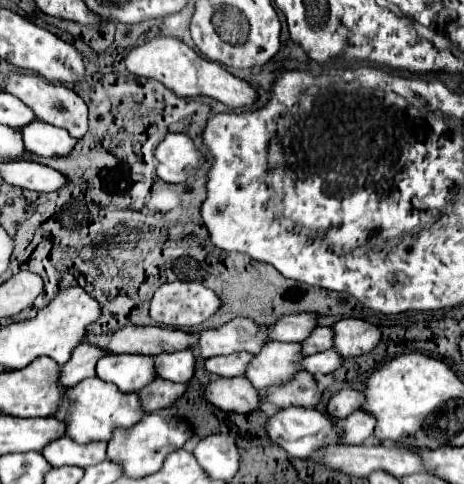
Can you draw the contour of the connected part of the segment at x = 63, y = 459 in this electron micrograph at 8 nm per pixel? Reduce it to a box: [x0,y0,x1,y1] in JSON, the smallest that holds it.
[42,437,106,467]

